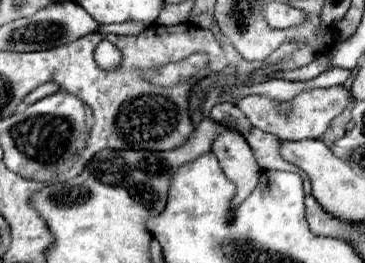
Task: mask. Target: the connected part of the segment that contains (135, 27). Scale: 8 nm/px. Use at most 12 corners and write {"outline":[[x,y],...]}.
{"outline":[[123,22],[99,28],[103,34],[143,34],[147,24]]}

